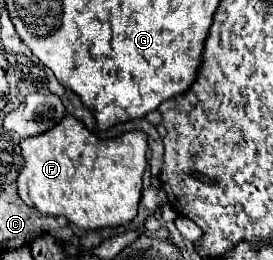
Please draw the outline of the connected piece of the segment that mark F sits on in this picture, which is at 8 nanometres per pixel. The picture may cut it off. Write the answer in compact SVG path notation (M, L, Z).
M68 115L62 119L54 129L22 139L20 143L22 157L24 157L24 167L16 179L18 183L18 195L22 201L44 213L44 215L62 215L70 223L74 223L80 229L104 229L104 227L118 227L126 225L136 217L138 211L138 201L142 193L142 175L146 171L146 133L142 131L130 131L114 139L98 139L92 131L84 127L82 121L76 117Z

